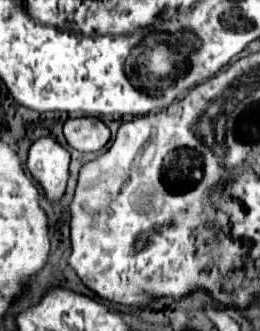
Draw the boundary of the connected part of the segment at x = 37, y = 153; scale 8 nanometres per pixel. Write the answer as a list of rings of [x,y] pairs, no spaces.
[[[39,138],[29,148],[27,168],[47,190],[51,200],[59,200],[69,178],[69,152],[53,138]]]

